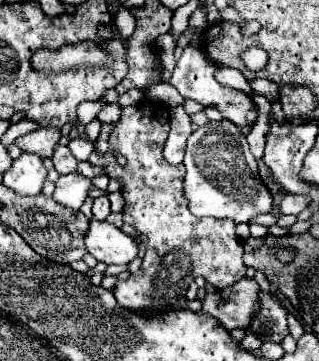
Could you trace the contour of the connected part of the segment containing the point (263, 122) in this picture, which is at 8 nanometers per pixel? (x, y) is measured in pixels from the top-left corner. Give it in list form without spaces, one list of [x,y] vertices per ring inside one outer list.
[[[253,92],[253,100],[259,107],[260,113],[256,125],[251,129],[246,139],[250,146],[250,151],[257,161],[263,157],[266,134],[270,129],[269,125],[269,112],[271,110],[271,103],[262,95]]]

